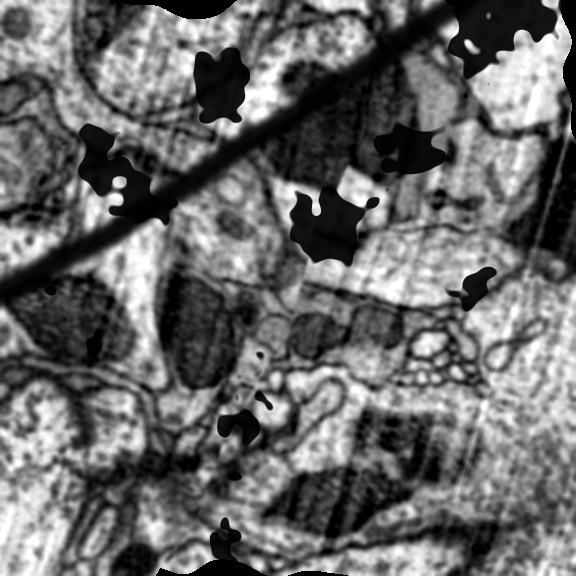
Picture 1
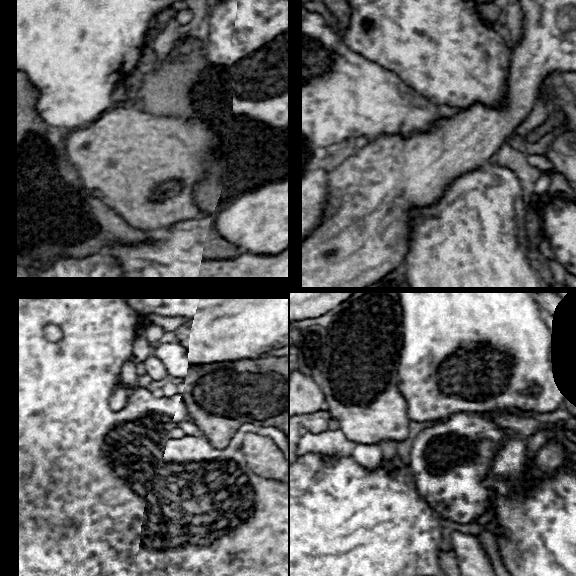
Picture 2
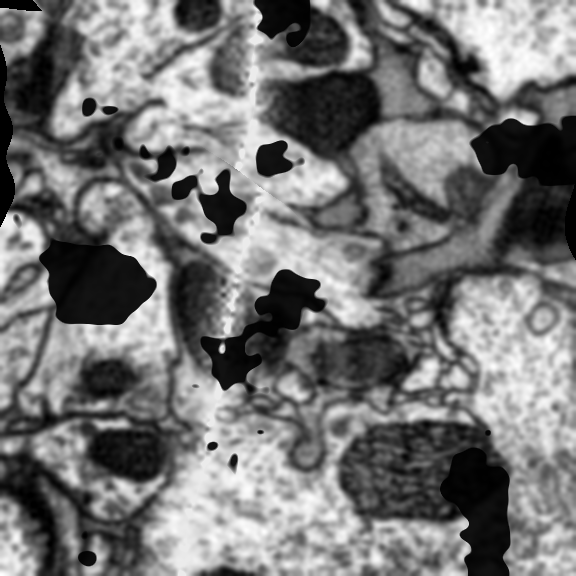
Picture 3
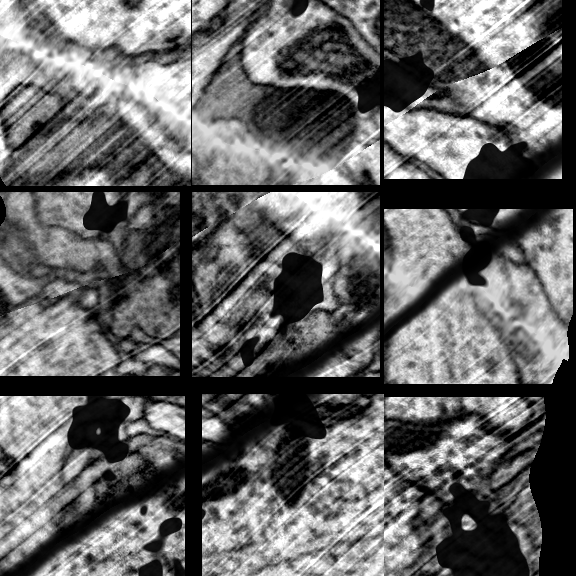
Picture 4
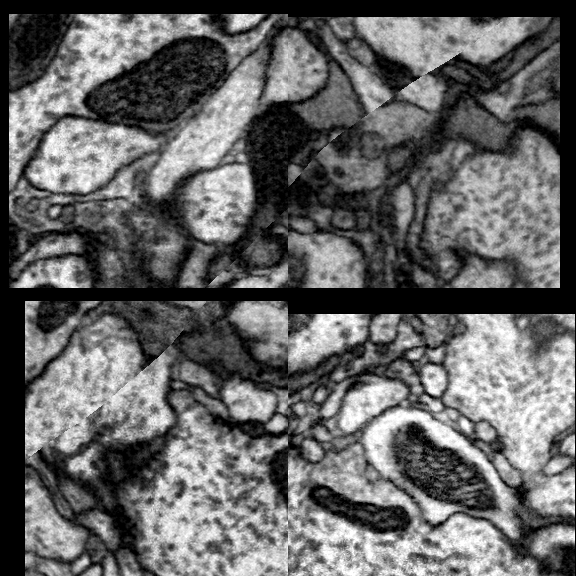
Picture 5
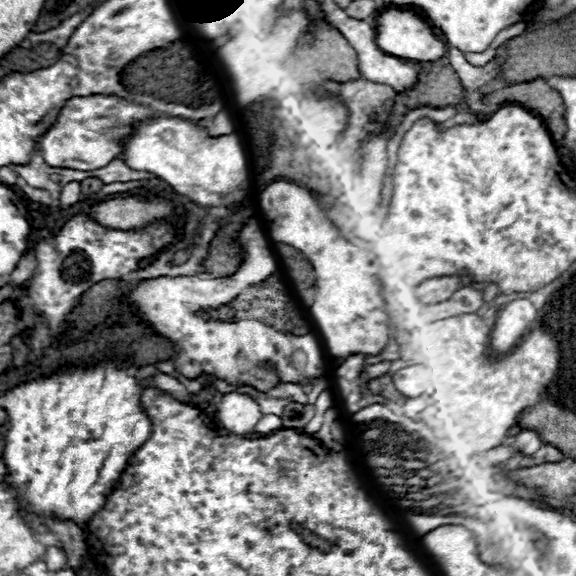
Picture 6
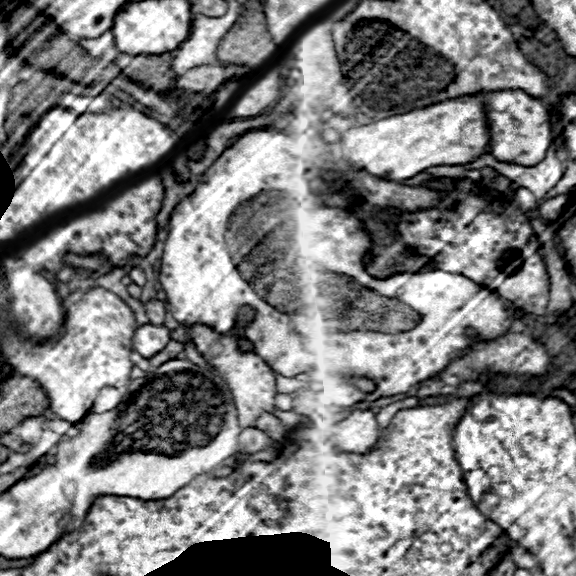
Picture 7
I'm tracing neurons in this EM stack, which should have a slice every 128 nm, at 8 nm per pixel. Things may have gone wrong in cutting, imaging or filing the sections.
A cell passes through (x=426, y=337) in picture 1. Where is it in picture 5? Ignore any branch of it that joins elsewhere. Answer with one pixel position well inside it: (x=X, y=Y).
(x=373, y=394)

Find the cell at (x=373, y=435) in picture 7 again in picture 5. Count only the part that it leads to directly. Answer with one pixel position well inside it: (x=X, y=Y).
(x=247, y=404)

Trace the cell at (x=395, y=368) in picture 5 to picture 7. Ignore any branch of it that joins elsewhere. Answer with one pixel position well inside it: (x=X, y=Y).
(x=174, y=349)

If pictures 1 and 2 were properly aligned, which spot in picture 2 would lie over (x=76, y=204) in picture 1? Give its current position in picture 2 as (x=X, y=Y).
(x=517, y=187)

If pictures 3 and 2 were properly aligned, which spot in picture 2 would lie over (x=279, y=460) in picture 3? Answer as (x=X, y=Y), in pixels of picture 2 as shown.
(x=307, y=486)

